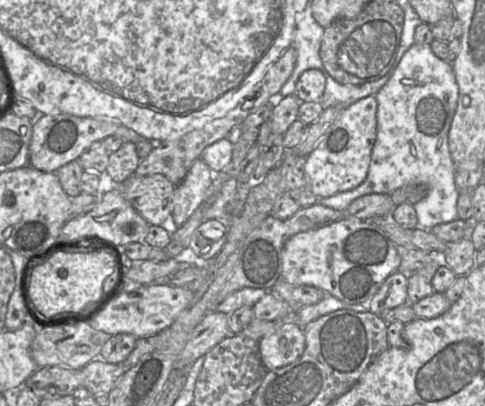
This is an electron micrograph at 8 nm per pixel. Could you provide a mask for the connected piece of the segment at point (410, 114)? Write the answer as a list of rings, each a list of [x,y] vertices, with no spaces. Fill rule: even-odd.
[[[306,8],[298,15],[293,42],[297,61],[292,74],[283,84],[279,97],[296,94],[296,84],[302,72],[318,69],[326,78],[321,98],[323,109],[333,106],[348,107],[370,95],[376,97],[378,107],[376,141],[366,179],[352,190],[320,198],[318,202],[344,212],[361,196],[372,193],[390,195],[403,186],[425,184],[429,187],[428,195],[413,205],[418,218],[417,228],[431,231],[435,225],[457,220],[457,201],[460,193],[455,183],[455,163],[448,143],[459,99],[459,87],[452,64],[438,58],[430,45],[415,43],[405,52],[398,66],[391,67],[380,79],[361,85],[342,85],[327,72],[320,58],[324,29],[314,19],[311,8]]]

